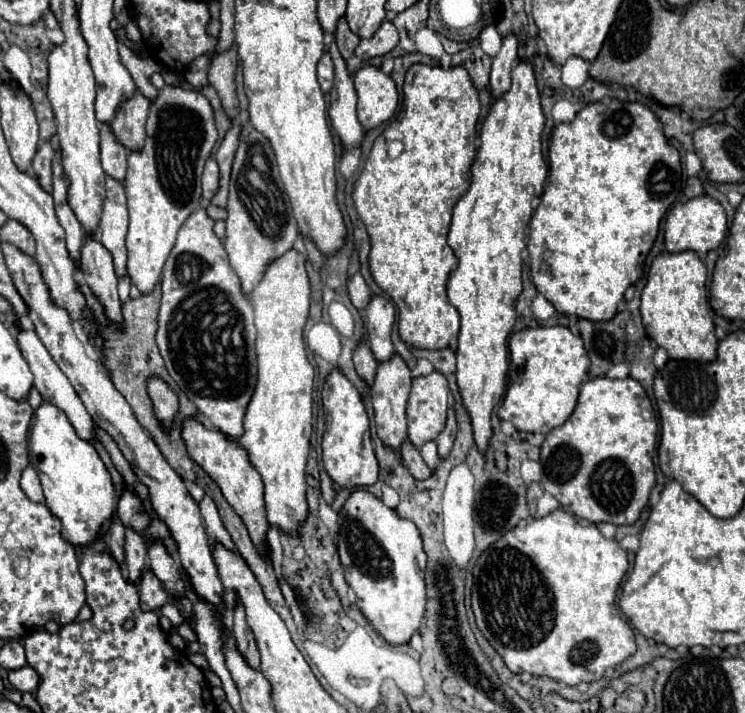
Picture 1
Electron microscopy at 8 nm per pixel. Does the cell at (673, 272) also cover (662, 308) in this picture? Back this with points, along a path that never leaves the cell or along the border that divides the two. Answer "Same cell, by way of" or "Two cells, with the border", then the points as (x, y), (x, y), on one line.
Same cell, by way of (666, 289)

